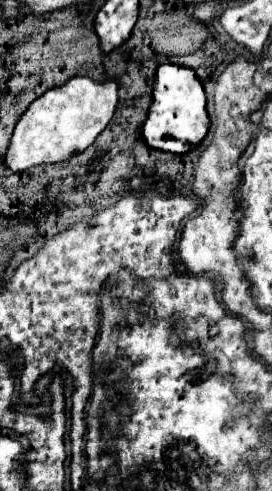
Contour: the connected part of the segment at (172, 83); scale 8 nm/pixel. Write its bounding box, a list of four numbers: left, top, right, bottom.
[142,64,210,154]

